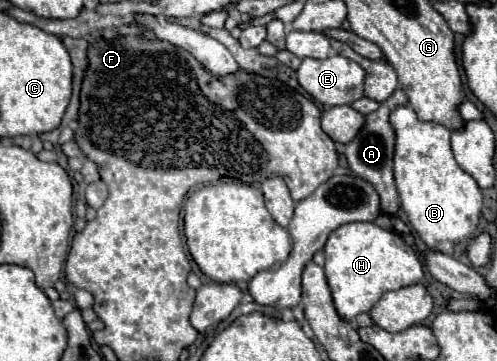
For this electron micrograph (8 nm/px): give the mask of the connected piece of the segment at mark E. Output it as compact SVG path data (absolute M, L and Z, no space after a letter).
M334 55L328 59L302 59L302 65L298 67L298 81L300 85L322 105L350 105L356 99L364 97L364 69L342 55Z

